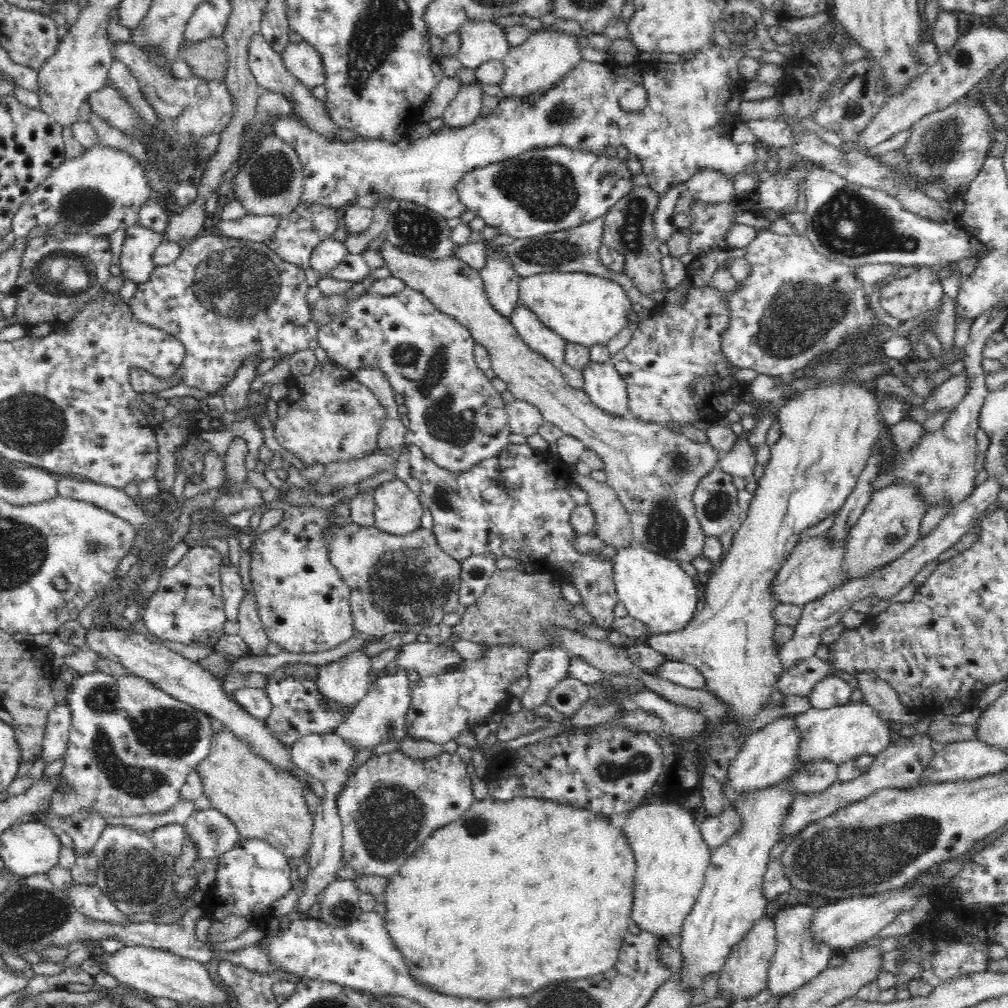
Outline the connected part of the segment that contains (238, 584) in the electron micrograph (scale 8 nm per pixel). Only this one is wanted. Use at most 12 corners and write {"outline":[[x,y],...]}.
{"outline":[[223,566],[221,578],[226,619],[239,624],[246,596],[239,569]]}

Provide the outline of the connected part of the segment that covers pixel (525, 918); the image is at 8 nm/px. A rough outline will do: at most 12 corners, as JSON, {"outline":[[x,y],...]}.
{"outline":[[475,800],[388,877],[412,980],[490,1003],[616,964],[601,814]]}

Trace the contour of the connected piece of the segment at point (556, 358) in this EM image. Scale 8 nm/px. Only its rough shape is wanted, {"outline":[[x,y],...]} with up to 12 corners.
{"outline":[[520,302],[510,321],[532,351],[556,368],[567,340]]}

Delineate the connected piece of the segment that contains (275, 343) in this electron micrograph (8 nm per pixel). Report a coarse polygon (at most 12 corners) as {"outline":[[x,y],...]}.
{"outline":[[203,233],[128,300],[186,350],[138,392],[222,392],[318,348],[304,270]]}

